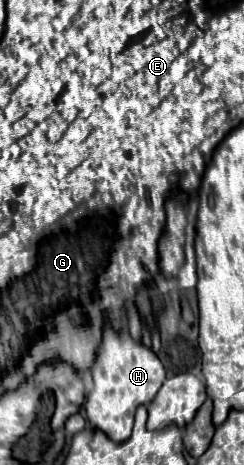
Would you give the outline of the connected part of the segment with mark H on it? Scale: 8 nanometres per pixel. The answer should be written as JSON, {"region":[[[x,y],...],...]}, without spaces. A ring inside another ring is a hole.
{"region":[[[106,320],[102,330],[102,344],[98,346],[92,364],[92,376],[94,388],[86,398],[86,418],[90,420],[90,424],[106,432],[114,442],[122,442],[130,438],[136,408],[140,404],[150,404],[150,400],[166,380],[166,370],[148,346],[132,340],[128,332],[122,340],[122,332],[116,332],[110,320]]]}

